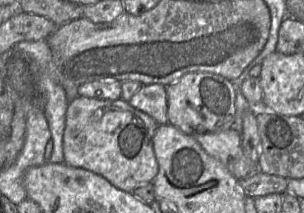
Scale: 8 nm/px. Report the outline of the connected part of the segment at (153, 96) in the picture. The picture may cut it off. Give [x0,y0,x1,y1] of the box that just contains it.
[128,85,168,125]

